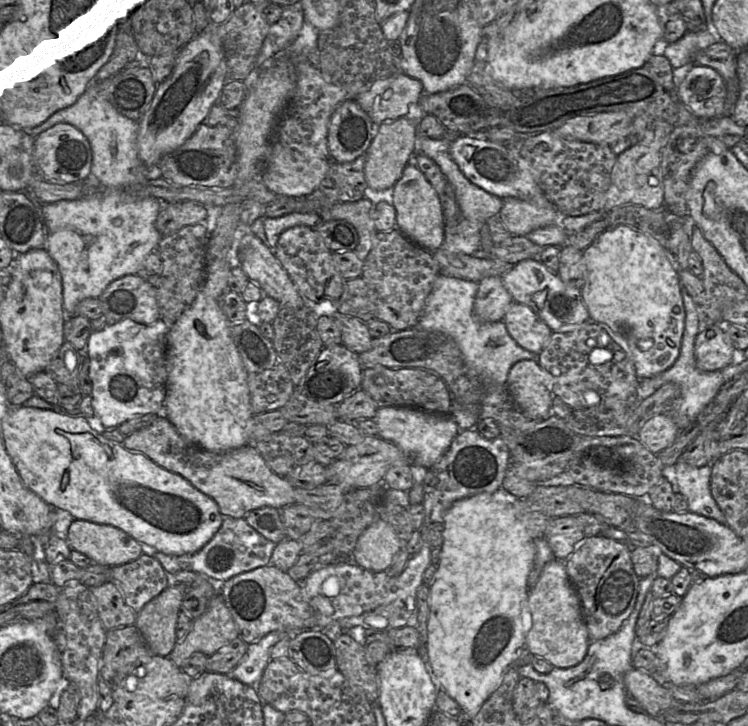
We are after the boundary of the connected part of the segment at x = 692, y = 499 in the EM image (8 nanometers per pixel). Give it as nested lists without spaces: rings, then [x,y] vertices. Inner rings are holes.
[[[679,459],[671,467],[663,467],[663,475],[676,493],[682,494],[690,513],[713,519],[726,525],[726,519],[710,490],[711,465],[693,467]]]

